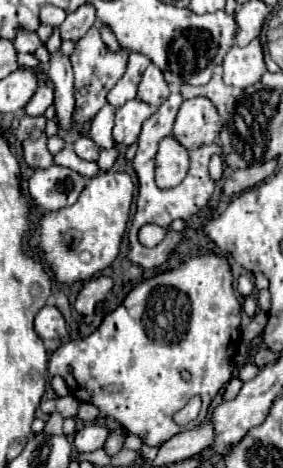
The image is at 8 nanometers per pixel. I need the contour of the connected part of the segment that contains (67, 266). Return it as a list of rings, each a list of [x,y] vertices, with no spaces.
[[[108,170],[94,176],[86,184],[74,206],[48,212],[40,220],[34,238],[30,238],[30,244],[40,246],[44,250],[46,260],[50,262],[58,282],[74,284],[80,280],[88,280],[116,260],[130,216],[132,198],[134,198],[132,178],[126,172]]]

